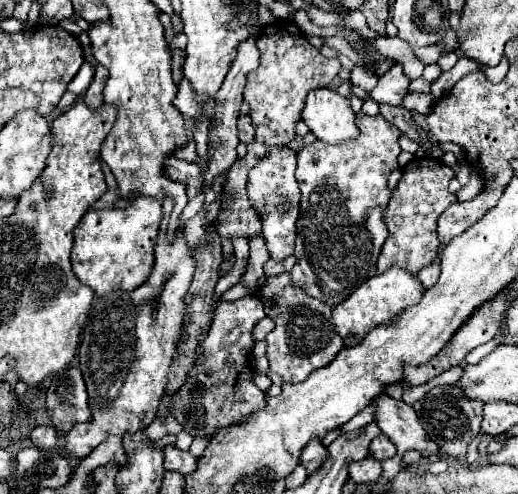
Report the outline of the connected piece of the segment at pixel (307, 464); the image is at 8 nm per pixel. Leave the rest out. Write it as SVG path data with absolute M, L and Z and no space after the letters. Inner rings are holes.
M313 439L305 445L305 449L301 453L301 465L307 469L307 473L313 473L315 471L313 465L319 465L325 457L327 457L327 449L323 447L321 439ZM313 461L317 461L317 463L313 463Z

